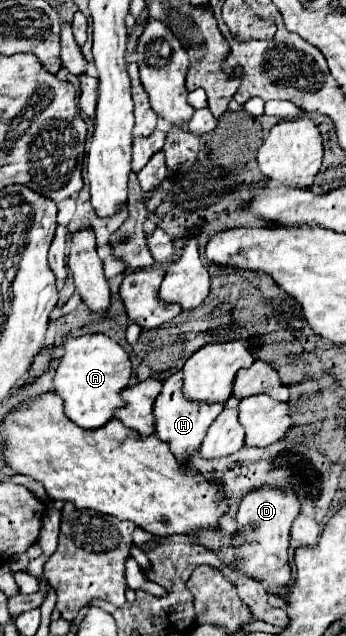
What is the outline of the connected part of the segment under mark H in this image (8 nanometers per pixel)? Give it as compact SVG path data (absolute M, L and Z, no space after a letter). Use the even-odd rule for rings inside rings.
M177 371L169 379L163 381L163 391L159 393L155 401L155 435L161 435L163 441L171 445L171 451L175 457L179 457L181 463L187 463L187 459L199 449L209 425L215 421L215 417L223 411L223 403L207 403L207 401L193 401L185 399L181 395L183 387L183 373Z

